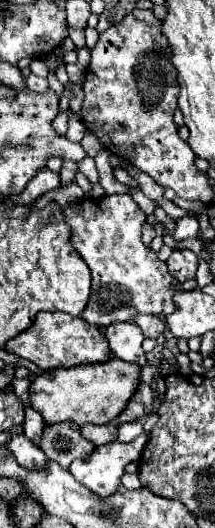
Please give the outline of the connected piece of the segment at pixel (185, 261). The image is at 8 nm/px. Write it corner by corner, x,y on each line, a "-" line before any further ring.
175,250
167,260
169,272
181,282
185,282
189,278
195,278
197,264
199,264
199,258
191,250

